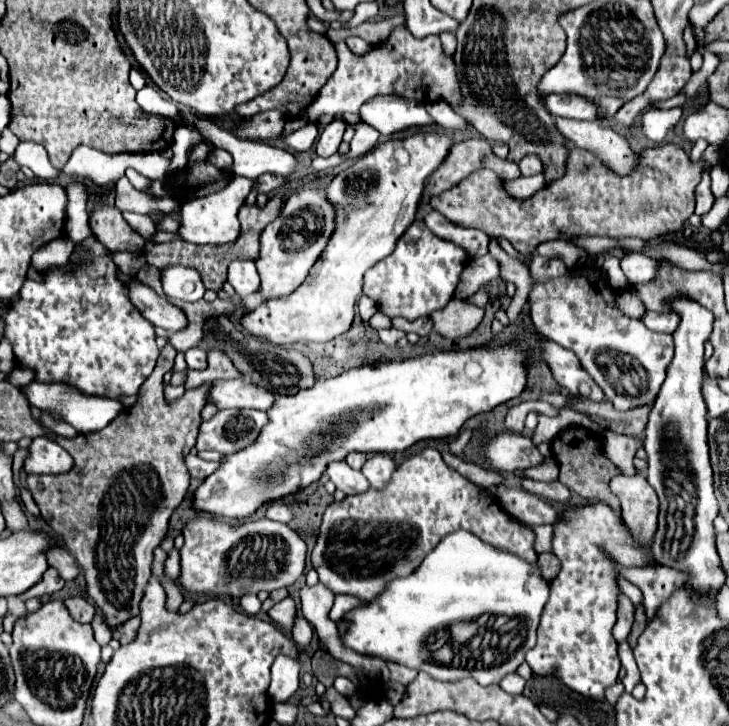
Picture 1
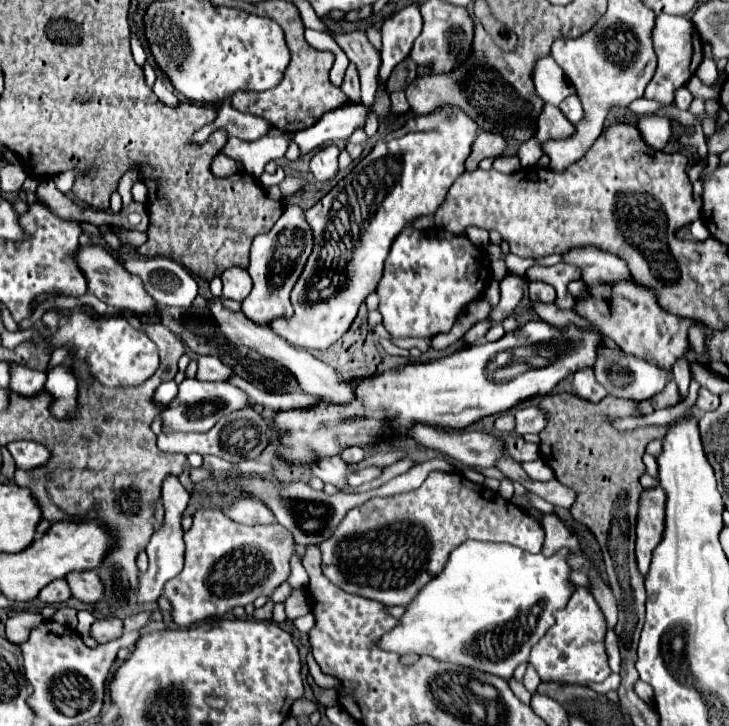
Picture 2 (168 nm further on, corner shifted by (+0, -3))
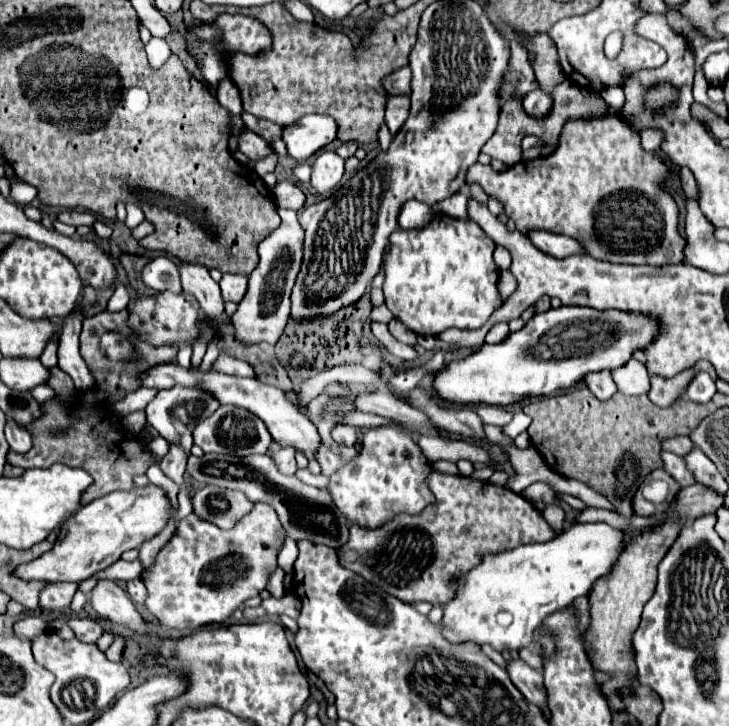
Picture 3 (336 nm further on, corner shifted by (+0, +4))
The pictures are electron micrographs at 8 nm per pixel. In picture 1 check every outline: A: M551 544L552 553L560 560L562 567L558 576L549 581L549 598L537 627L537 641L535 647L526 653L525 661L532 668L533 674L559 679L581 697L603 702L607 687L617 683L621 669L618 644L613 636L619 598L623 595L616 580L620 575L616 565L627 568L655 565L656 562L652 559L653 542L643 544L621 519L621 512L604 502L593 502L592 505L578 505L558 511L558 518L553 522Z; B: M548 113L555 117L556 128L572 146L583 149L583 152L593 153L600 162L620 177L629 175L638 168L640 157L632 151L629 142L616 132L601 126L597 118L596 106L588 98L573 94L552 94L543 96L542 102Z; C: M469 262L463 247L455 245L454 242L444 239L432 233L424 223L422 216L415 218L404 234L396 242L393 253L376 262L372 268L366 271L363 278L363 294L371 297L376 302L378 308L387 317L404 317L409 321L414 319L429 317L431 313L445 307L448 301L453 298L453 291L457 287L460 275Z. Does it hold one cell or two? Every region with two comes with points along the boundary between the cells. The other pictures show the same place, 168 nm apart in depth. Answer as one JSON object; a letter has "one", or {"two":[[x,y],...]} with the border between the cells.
{"A":"one","B":{"two":[[555,118],[560,116],[568,119],[597,119]]},"C":"one"}

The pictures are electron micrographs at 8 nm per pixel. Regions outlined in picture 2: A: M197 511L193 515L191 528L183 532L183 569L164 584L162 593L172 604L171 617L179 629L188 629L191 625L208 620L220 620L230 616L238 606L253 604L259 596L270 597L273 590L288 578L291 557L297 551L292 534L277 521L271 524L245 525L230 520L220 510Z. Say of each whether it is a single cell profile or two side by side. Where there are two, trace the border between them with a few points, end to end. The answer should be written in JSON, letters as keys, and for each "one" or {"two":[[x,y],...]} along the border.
{"A":"one"}

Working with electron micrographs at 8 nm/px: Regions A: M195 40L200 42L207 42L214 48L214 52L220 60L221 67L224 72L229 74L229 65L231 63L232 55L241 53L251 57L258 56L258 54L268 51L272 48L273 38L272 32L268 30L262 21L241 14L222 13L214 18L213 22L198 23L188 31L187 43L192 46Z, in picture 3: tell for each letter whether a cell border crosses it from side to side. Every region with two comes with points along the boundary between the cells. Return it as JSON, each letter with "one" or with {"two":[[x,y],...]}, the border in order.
{"A":"one"}

